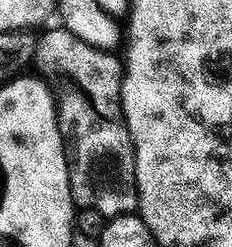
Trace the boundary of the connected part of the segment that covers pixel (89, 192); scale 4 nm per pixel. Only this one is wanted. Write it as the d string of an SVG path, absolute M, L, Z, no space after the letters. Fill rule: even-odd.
M56 26L50 32L40 33L37 36L37 45L33 50L31 59L32 67L35 69L36 75L44 80L49 88L53 91L53 99L57 104L57 121L59 122L59 130L61 136L65 140L65 147L69 158L69 185L71 186L71 194L77 208L94 208L99 210L99 214L103 214L107 218L114 216L124 216L132 213L137 207L137 177L133 174L133 142L129 139L129 131L125 125L125 116L121 113L121 77L123 75L123 64L120 59L113 57L112 51L104 48L96 48L87 42L83 42L83 38L77 38L75 34L68 32L64 26Z

